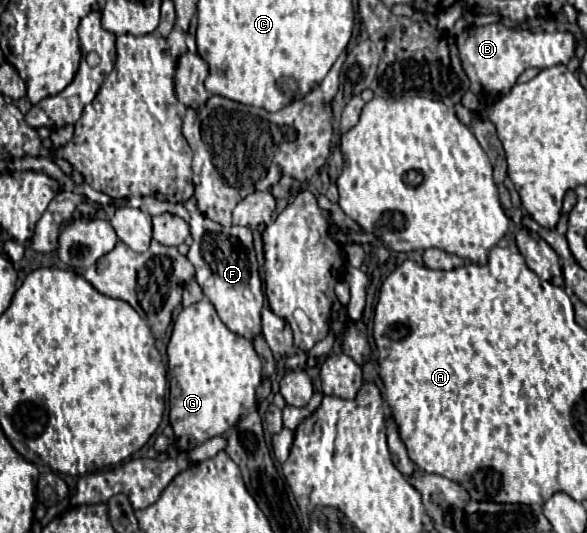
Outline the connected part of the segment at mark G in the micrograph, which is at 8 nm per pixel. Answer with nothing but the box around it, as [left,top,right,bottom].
[168,298,262,452]

